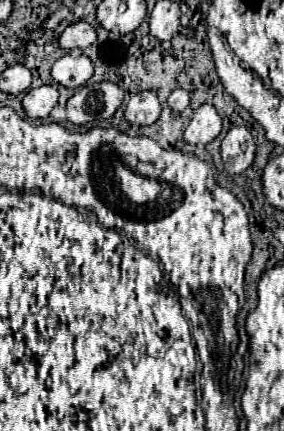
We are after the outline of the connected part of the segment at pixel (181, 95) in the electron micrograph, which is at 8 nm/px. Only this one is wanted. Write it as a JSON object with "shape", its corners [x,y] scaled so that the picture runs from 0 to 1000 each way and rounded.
{"shape":[[[620,206],[599,225],[592,225],[592,244],[606,253],[606,262],[641,262],[662,244],[669,244],[669,220],[648,206]]]}

